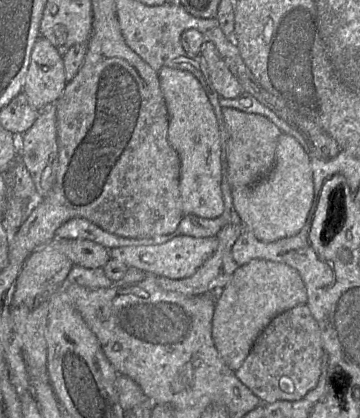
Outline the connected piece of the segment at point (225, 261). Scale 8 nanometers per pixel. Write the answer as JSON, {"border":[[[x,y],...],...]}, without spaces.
{"border":[[[227,225],[218,234],[218,246],[212,256],[191,276],[173,280],[157,276],[157,284],[167,291],[185,296],[222,290],[239,267],[232,256],[232,247],[244,230],[243,225]]]}

